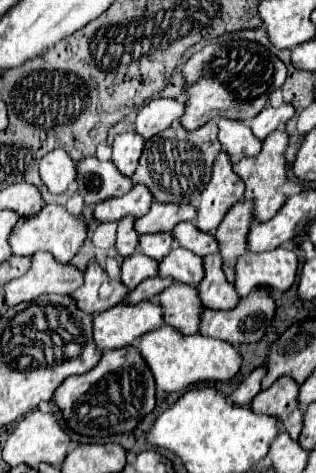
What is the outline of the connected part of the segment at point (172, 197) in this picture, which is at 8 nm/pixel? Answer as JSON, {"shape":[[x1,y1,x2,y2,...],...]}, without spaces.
{"shape":[[210,120,194,132,186,132,180,122,174,122,164,132,146,140,146,146,140,156,138,170,134,172,134,184,146,184,158,202,176,202,190,204,198,200,200,192,210,182,210,172,214,160,220,152,218,144,218,124]]}

